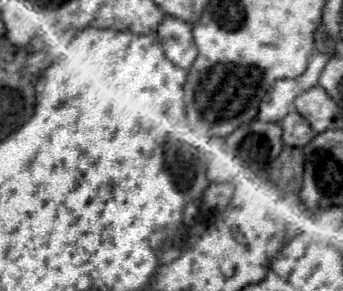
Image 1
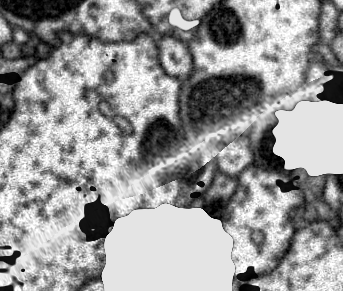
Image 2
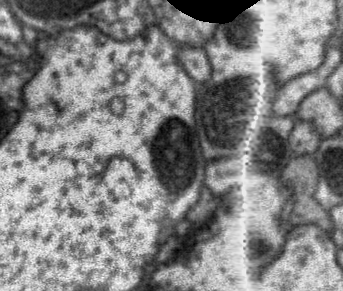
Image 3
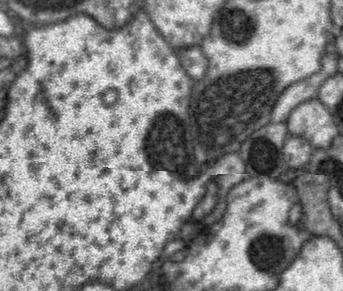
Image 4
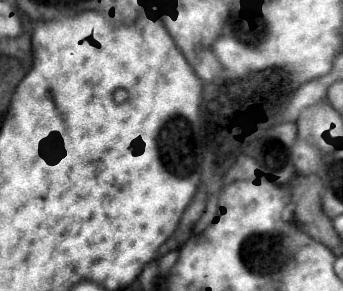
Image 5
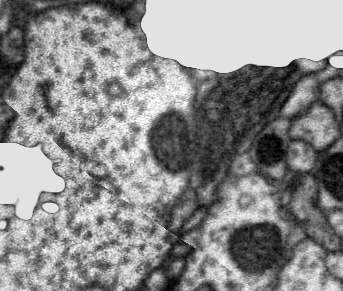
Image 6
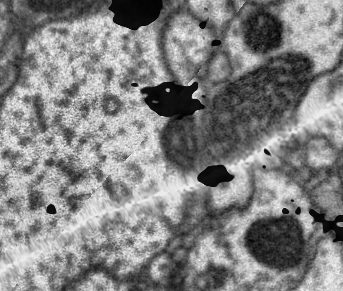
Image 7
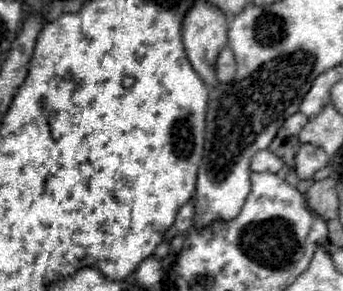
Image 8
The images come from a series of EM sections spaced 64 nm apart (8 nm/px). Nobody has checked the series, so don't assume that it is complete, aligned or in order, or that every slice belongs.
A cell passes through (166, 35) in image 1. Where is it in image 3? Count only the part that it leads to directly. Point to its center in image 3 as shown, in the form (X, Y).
(196, 63)

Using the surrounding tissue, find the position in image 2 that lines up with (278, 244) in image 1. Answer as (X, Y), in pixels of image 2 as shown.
(285, 233)

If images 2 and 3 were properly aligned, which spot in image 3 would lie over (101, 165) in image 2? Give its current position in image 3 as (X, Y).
(114, 165)

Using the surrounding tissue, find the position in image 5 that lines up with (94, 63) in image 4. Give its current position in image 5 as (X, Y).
(102, 62)

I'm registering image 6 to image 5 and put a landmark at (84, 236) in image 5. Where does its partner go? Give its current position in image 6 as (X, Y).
(92, 241)

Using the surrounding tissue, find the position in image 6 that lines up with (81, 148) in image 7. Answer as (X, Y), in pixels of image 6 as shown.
(85, 131)

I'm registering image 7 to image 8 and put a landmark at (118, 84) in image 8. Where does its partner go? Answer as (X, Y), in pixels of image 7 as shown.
(103, 107)

